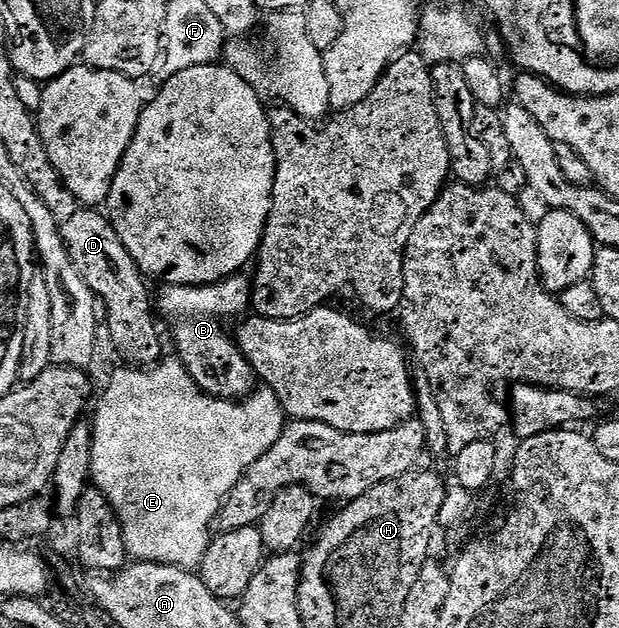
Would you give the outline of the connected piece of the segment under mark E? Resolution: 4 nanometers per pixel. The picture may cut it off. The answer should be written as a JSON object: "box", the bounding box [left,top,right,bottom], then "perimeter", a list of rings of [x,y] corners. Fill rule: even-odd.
{"box":[91,357,287,571],"perimeter":[[[176,357],[162,358],[160,363],[148,369],[138,369],[128,365],[122,366],[120,369],[122,371],[117,371],[110,377],[109,384],[106,385],[105,392],[102,393],[101,400],[97,403],[97,416],[91,419],[93,429],[92,486],[99,488],[113,507],[113,512],[117,515],[123,529],[125,548],[128,549],[134,560],[143,563],[162,563],[168,567],[182,567],[185,571],[193,571],[200,568],[203,557],[207,553],[211,542],[209,526],[214,526],[217,514],[221,511],[221,505],[231,493],[231,489],[243,477],[247,468],[255,465],[255,461],[259,461],[259,457],[263,457],[263,453],[267,453],[267,449],[271,449],[271,445],[275,445],[275,441],[279,441],[279,437],[285,432],[287,426],[285,410],[279,397],[267,386],[254,390],[252,395],[246,395],[240,401],[216,399],[214,395],[206,395],[199,389],[199,385],[195,385],[191,373],[187,373],[187,369]]]}

